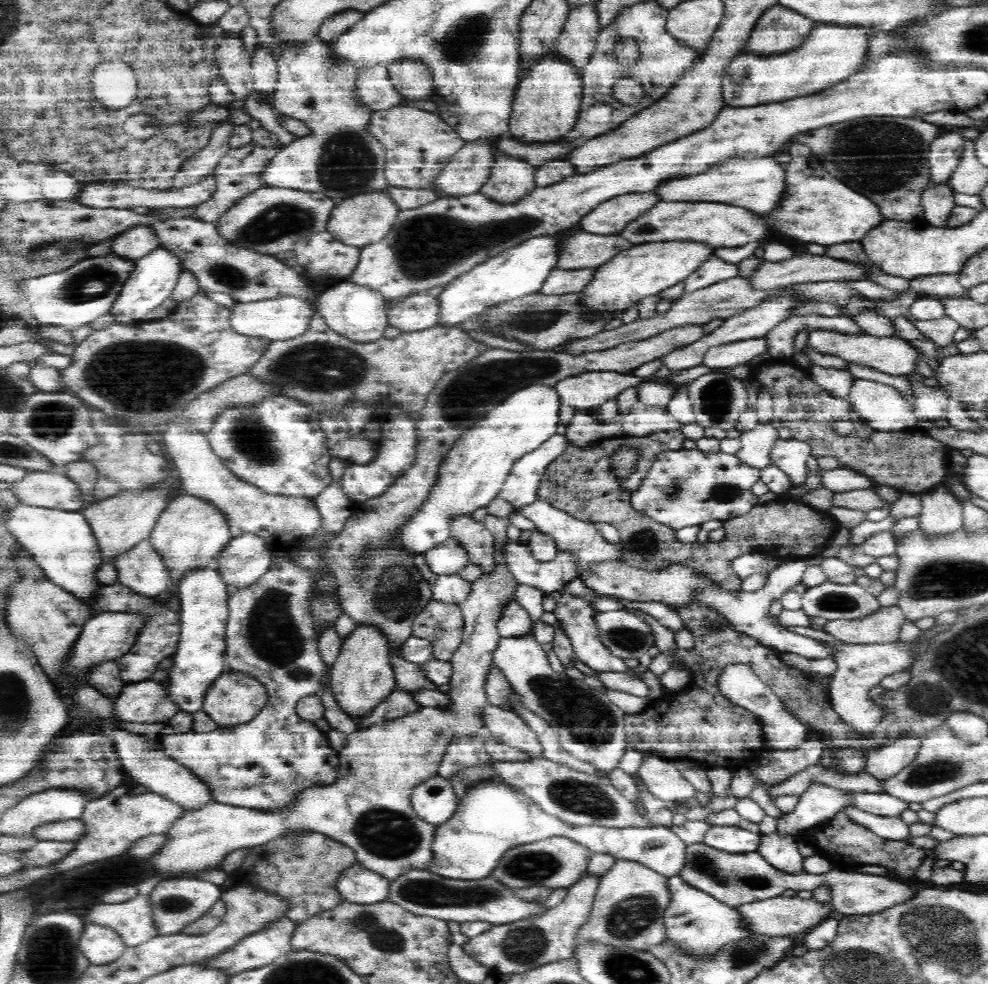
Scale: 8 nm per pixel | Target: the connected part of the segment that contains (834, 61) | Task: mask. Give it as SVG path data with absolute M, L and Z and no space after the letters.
M819 23L798 49L780 55L760 55L747 51L732 60L724 73L722 94L725 106L751 107L764 103L787 101L814 94L846 80L862 69L870 28L858 25Z

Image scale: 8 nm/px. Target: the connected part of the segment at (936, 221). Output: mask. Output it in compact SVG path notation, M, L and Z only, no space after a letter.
M930 182L922 195L922 201L926 223L938 228L947 228L946 220L957 206L952 187L948 183L933 184Z

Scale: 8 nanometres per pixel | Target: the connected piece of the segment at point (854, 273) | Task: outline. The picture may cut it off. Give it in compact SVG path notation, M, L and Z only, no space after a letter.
M806 253L803 256L794 256L785 262L764 261L757 272L748 280L754 289L770 290L770 288L782 288L791 284L867 280L868 274L869 268L863 264L852 264L852 262L842 262L842 260L825 255L816 256Z

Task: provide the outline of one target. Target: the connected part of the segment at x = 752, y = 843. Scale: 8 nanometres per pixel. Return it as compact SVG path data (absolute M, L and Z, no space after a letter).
M711 826L704 843L726 852L754 852L760 846L762 834L736 826Z

